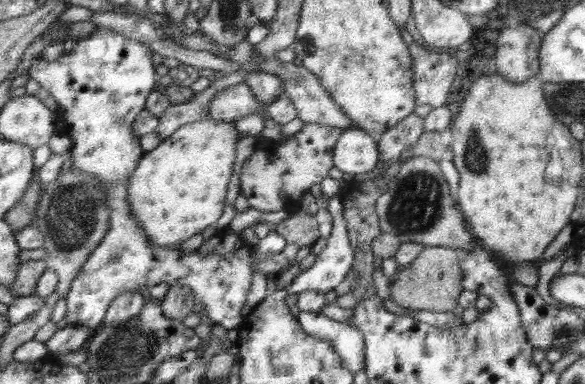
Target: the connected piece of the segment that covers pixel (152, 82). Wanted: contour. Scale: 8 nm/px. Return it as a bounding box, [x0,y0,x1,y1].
[29,27,253,334]

